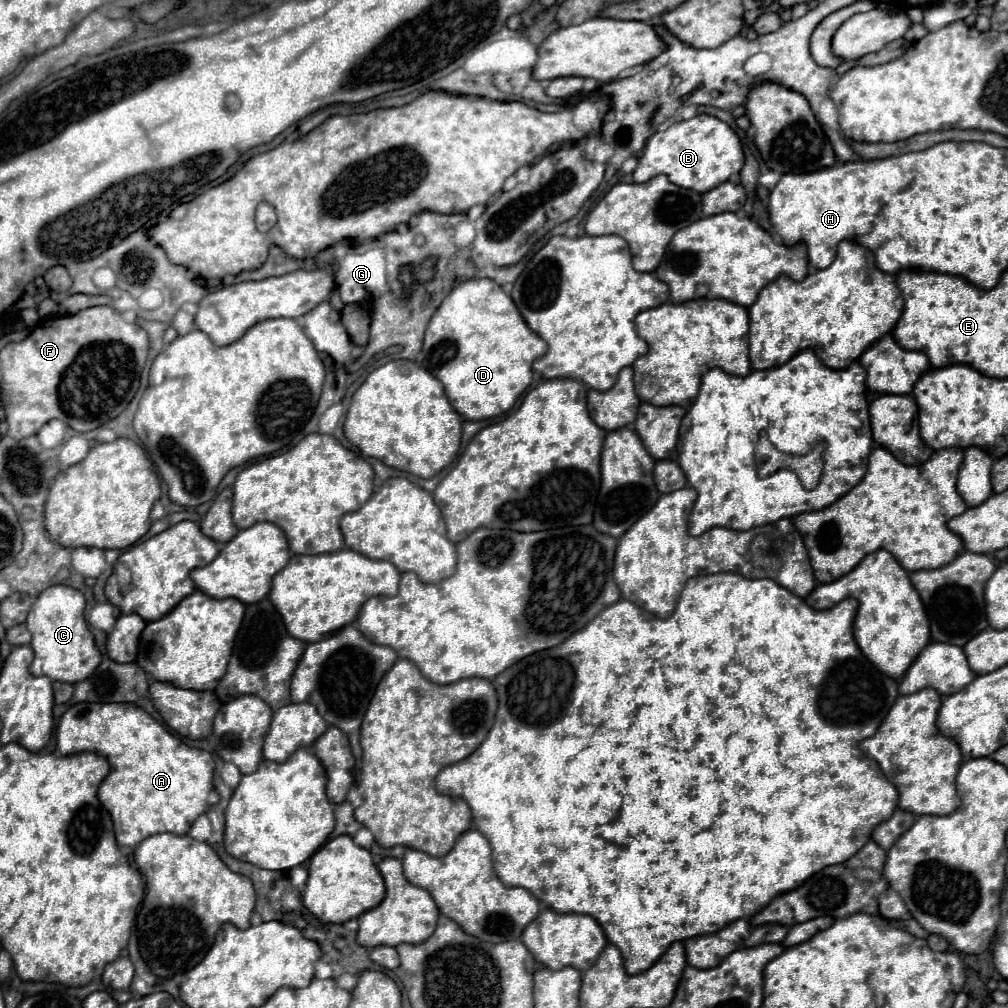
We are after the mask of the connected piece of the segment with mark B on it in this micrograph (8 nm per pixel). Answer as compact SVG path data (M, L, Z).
M699 114L691 120L671 124L665 132L655 132L645 144L639 166L633 172L633 180L647 182L653 176L665 174L673 184L703 194L727 182L743 168L743 164L745 154L741 148L741 140L733 132L733 128L715 116Z

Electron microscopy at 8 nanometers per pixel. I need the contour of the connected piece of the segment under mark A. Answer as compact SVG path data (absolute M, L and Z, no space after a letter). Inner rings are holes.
M101 702L75 704L59 720L57 748L61 754L91 750L109 760L111 772L99 786L99 800L113 818L119 846L137 846L147 836L159 832L187 834L195 818L199 818L207 810L207 796L213 790L213 770L215 770L211 754L187 746L175 734L169 734L141 708L129 704L101 704Z

